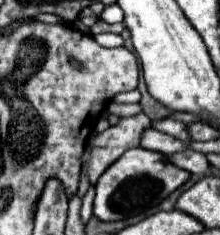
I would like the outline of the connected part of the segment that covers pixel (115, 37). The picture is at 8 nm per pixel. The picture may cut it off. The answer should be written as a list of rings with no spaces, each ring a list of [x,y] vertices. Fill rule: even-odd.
[[[113,32],[97,34],[95,40],[97,40],[101,46],[107,46],[107,48],[113,48],[113,46],[121,46],[121,44],[123,44],[123,38],[121,38],[119,34],[113,34]]]

